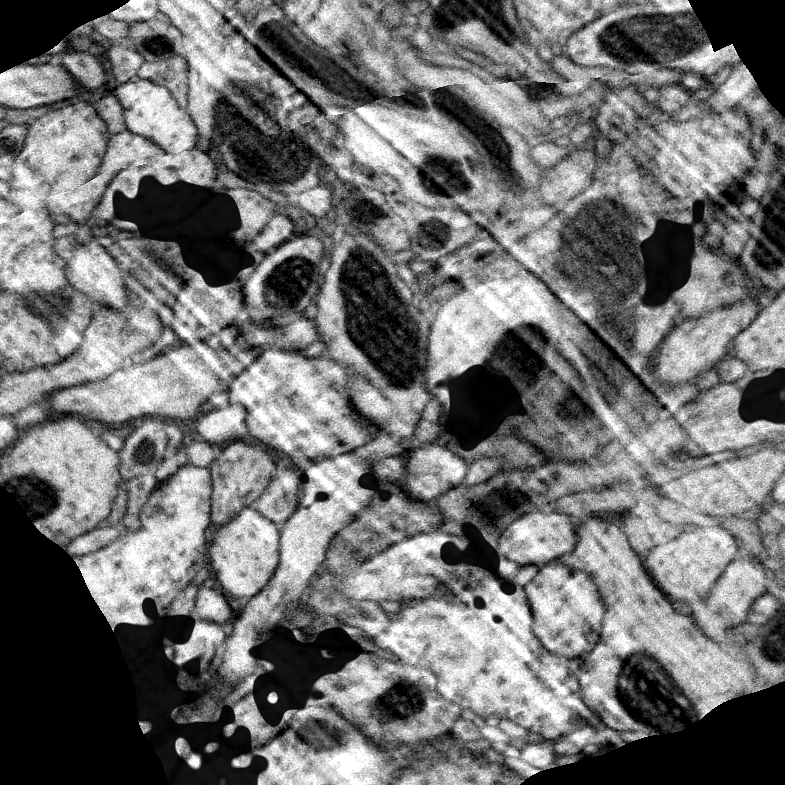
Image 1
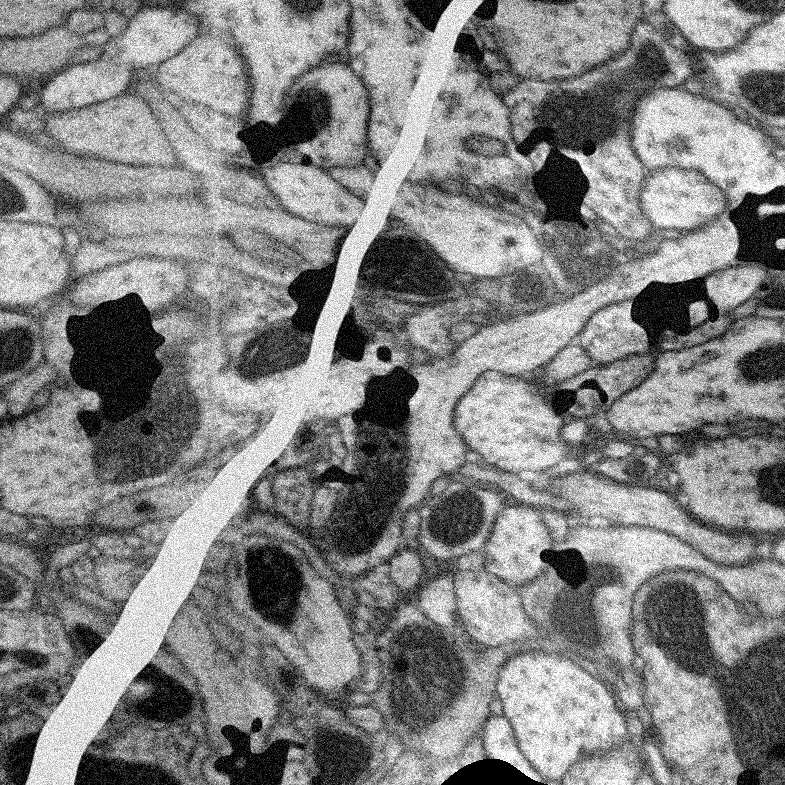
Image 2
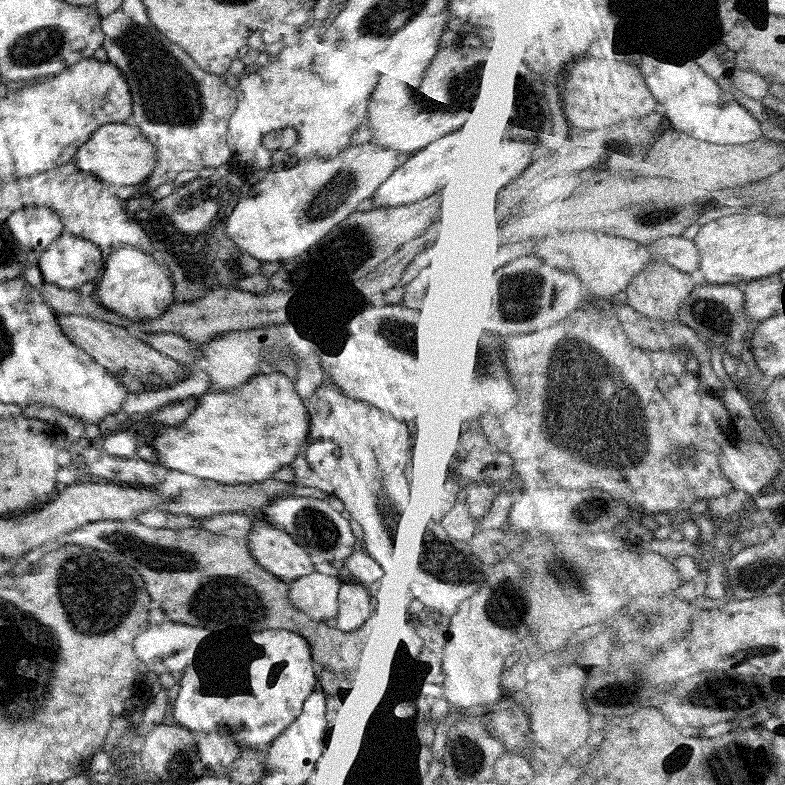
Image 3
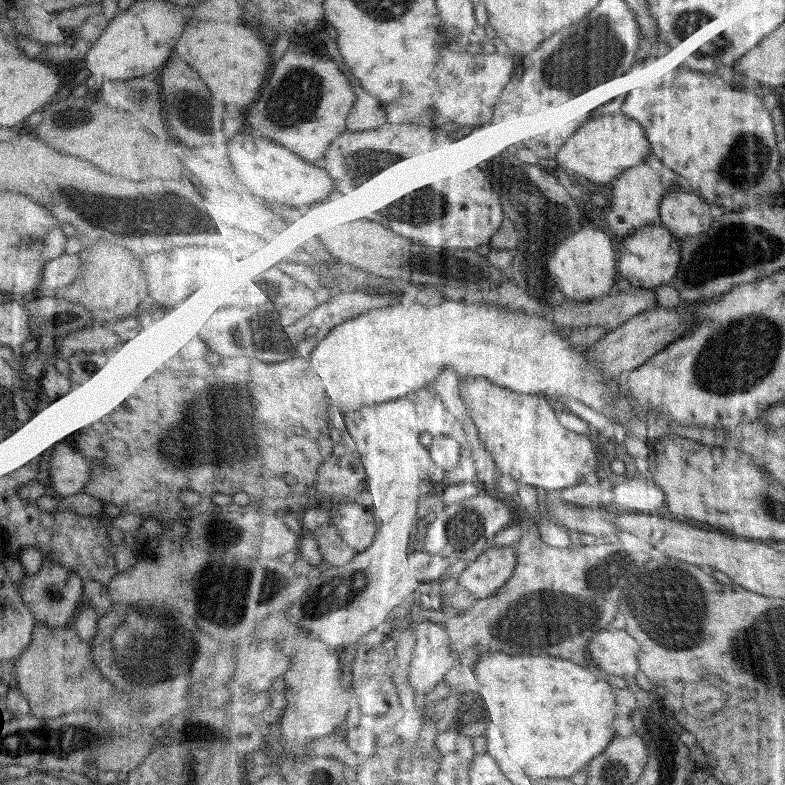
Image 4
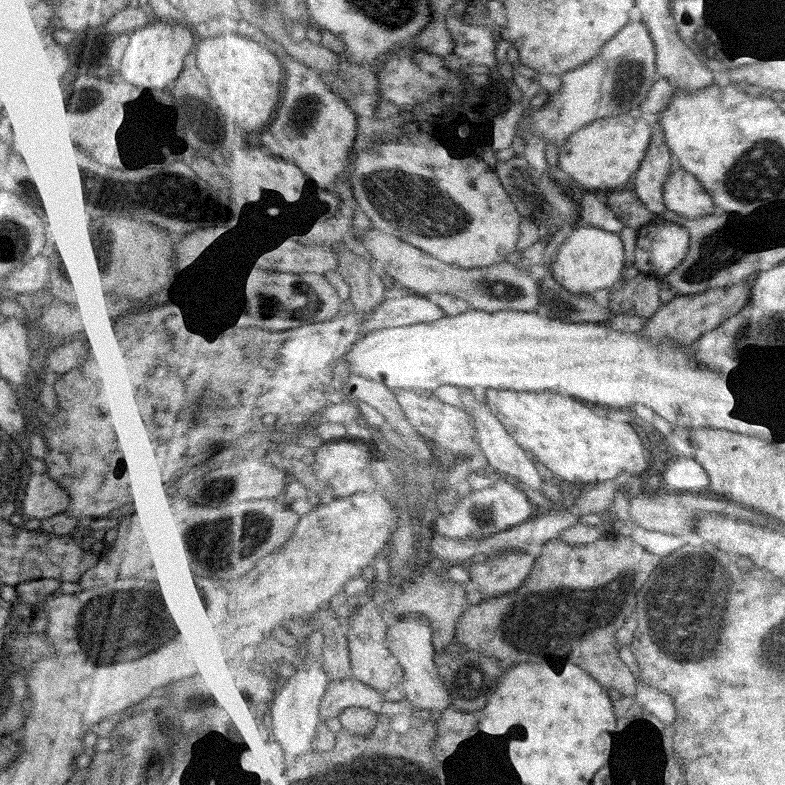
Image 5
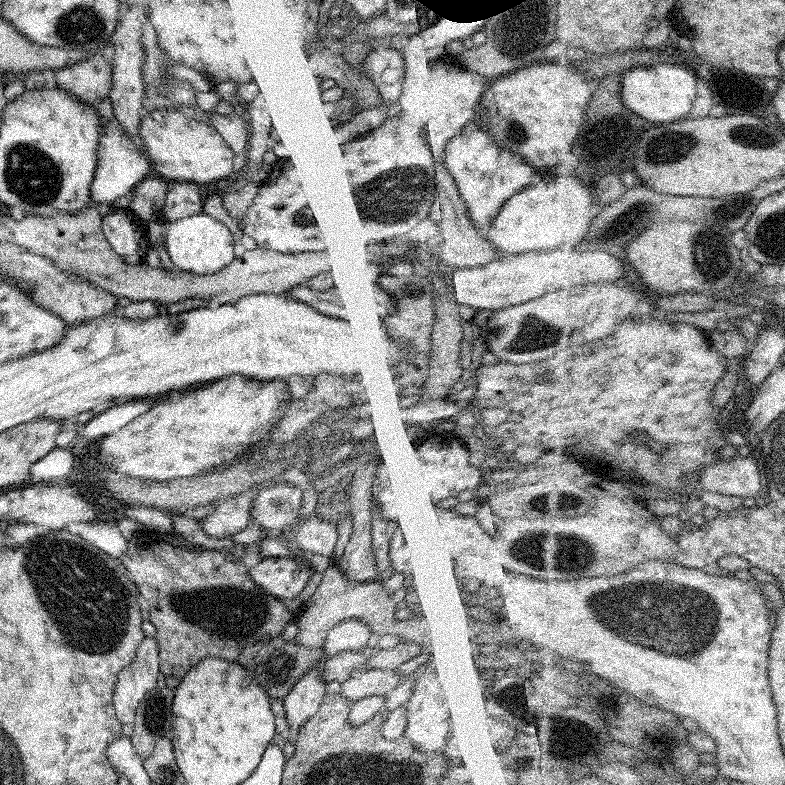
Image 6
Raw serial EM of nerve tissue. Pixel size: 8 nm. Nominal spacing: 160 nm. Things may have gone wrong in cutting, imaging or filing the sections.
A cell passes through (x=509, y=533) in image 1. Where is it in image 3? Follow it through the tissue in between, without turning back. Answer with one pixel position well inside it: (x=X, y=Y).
(x=444, y=162)

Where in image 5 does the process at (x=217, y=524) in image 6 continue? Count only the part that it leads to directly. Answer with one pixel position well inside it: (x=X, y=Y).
(x=503, y=453)

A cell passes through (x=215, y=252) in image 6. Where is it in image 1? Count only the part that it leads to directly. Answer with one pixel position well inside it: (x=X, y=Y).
(x=241, y=554)

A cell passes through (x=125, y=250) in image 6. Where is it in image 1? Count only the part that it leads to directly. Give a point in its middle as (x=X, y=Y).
(x=209, y=604)

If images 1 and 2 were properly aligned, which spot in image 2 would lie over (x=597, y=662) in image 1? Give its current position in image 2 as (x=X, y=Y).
(x=331, y=49)

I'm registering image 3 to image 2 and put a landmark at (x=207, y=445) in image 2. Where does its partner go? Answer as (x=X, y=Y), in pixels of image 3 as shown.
(x=538, y=453)

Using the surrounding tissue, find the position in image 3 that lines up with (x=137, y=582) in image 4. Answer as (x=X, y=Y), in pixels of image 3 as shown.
(x=665, y=561)

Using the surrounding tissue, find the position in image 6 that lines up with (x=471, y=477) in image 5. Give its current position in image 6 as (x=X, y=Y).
(x=323, y=484)

